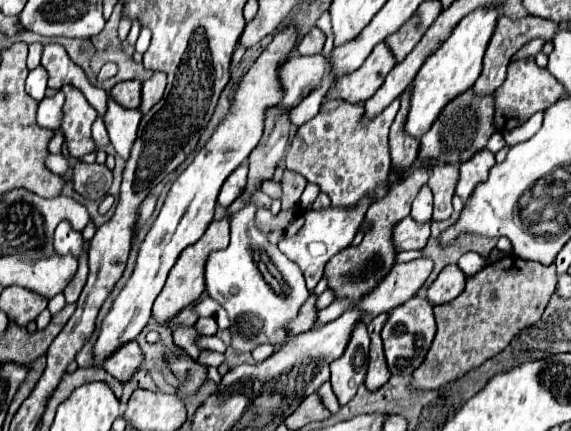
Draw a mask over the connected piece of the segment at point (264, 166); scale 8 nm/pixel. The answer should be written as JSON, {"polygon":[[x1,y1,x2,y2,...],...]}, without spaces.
{"polygon":[[287,112,277,120,275,130,269,136,269,142,263,148,253,150,253,154,249,154,249,182,245,192,251,194,259,188,259,184,263,180,269,180,273,176,273,170,277,166,277,162,283,158,287,140,289,140,289,116]]}

